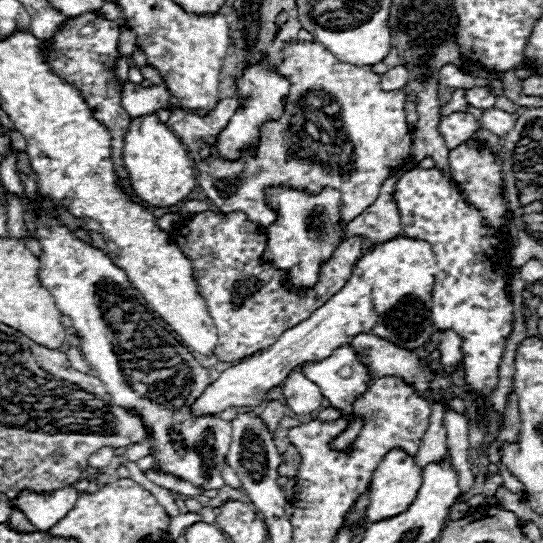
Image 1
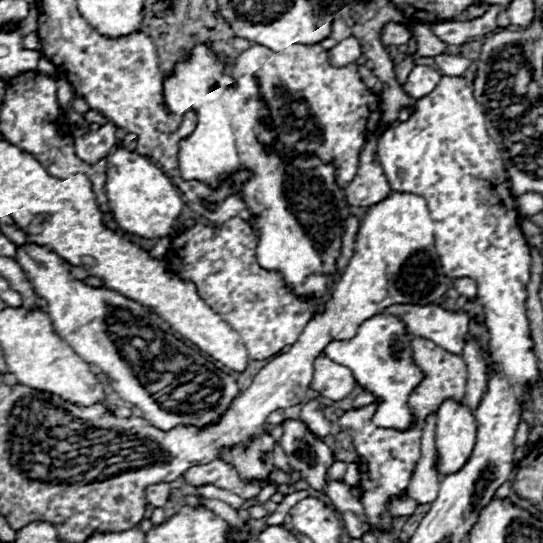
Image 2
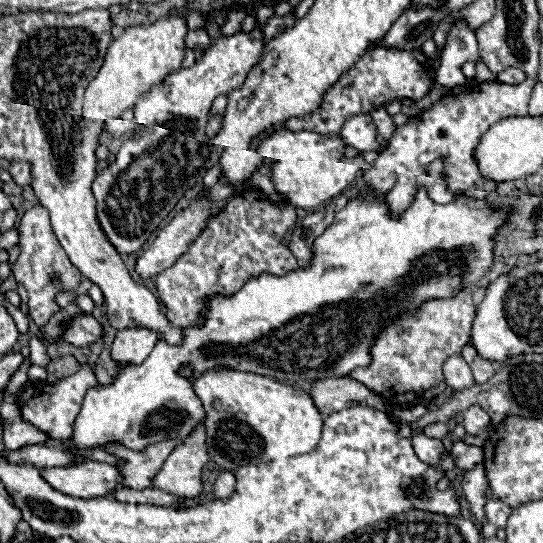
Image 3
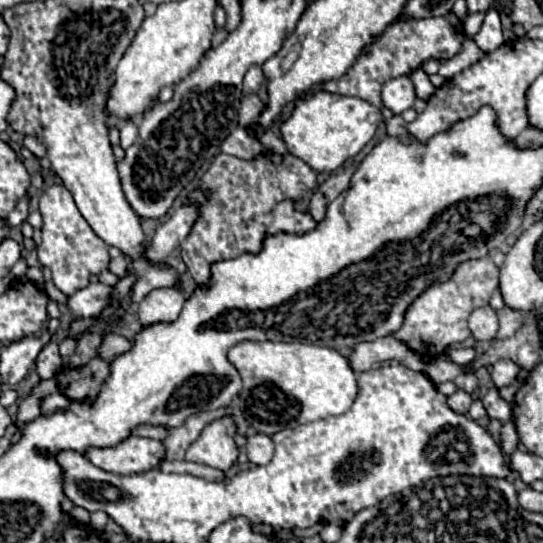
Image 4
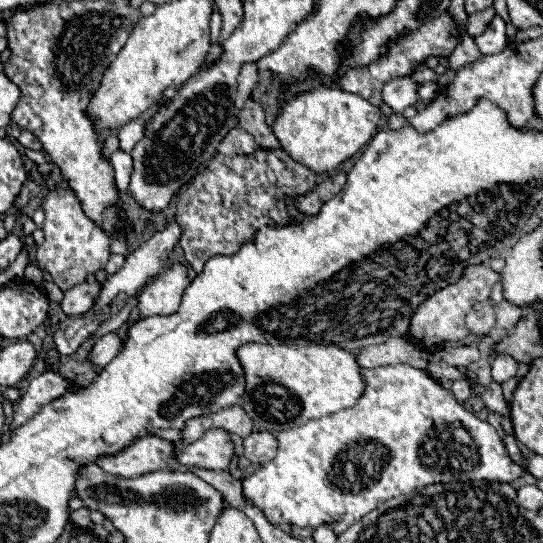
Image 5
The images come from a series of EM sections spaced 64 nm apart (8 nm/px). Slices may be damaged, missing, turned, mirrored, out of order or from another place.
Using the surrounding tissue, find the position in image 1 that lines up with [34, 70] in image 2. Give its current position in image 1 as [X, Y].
[101, 14]

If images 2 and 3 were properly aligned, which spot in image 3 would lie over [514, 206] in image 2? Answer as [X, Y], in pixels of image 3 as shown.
[300, 541]

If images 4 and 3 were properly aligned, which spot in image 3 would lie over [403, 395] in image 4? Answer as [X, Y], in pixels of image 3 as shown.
[372, 435]

